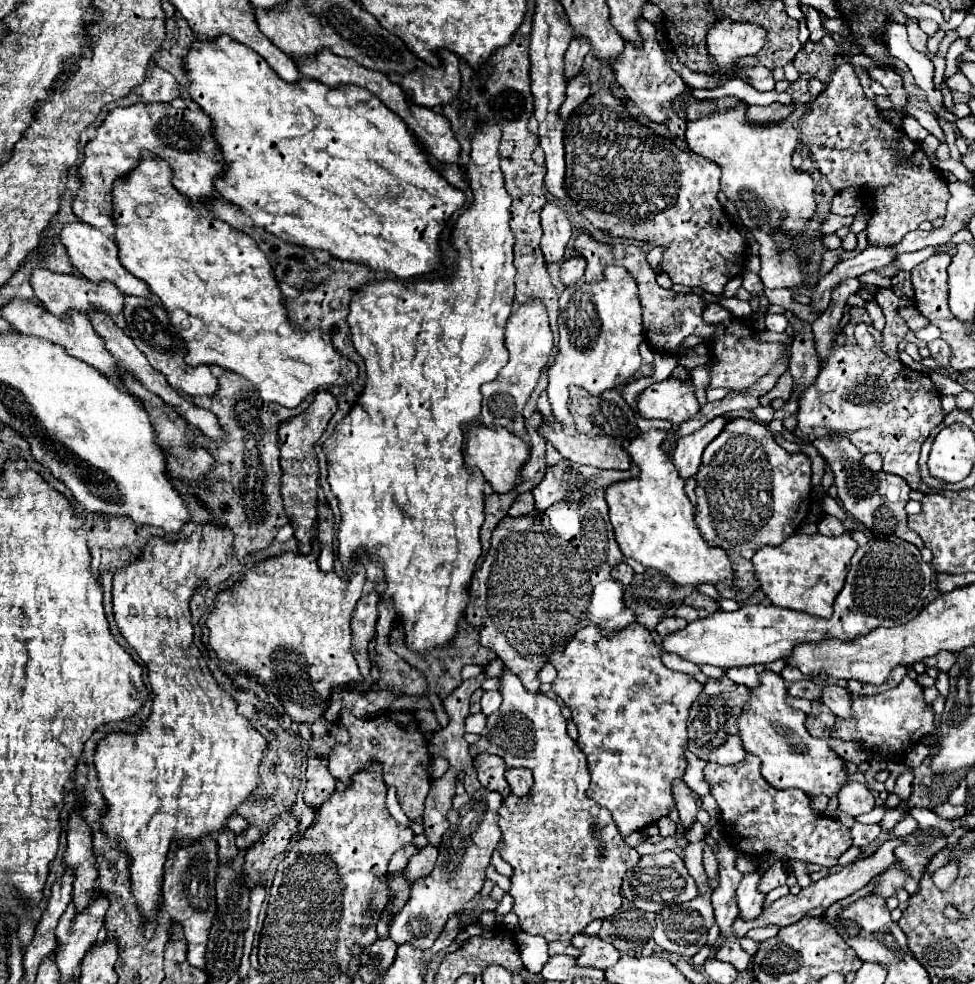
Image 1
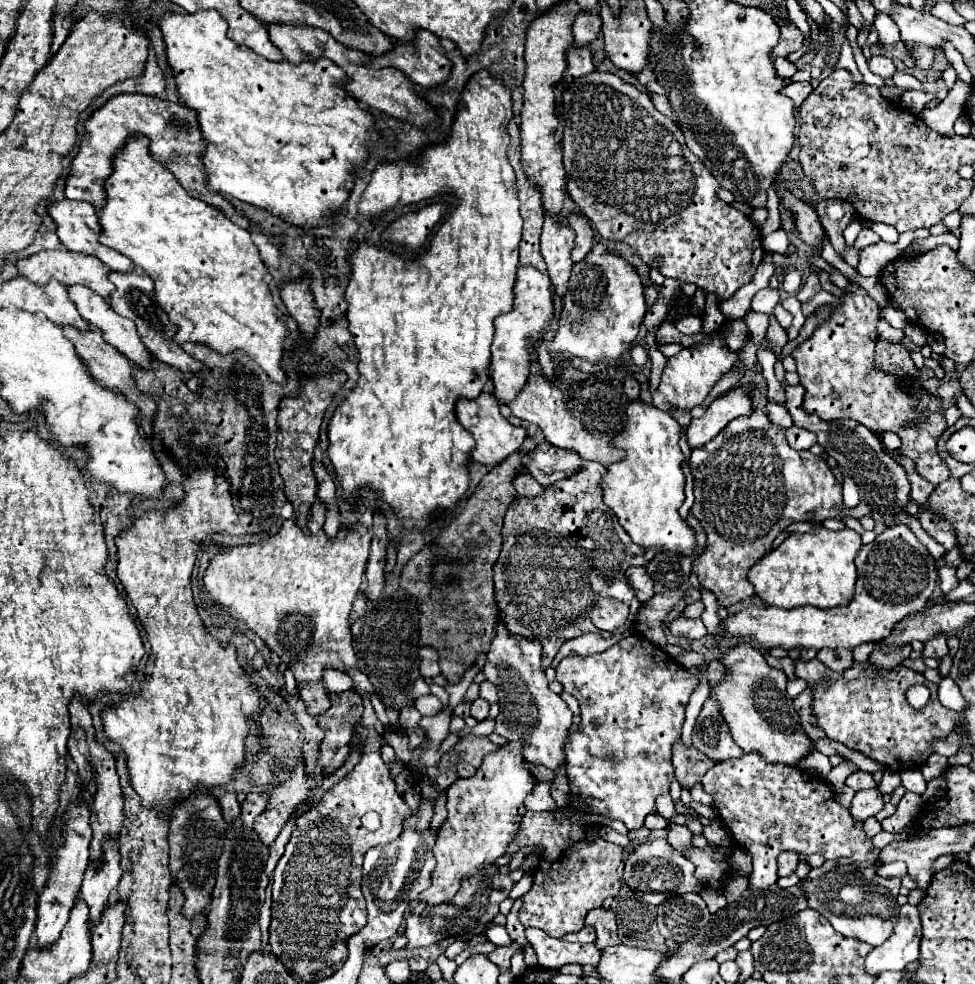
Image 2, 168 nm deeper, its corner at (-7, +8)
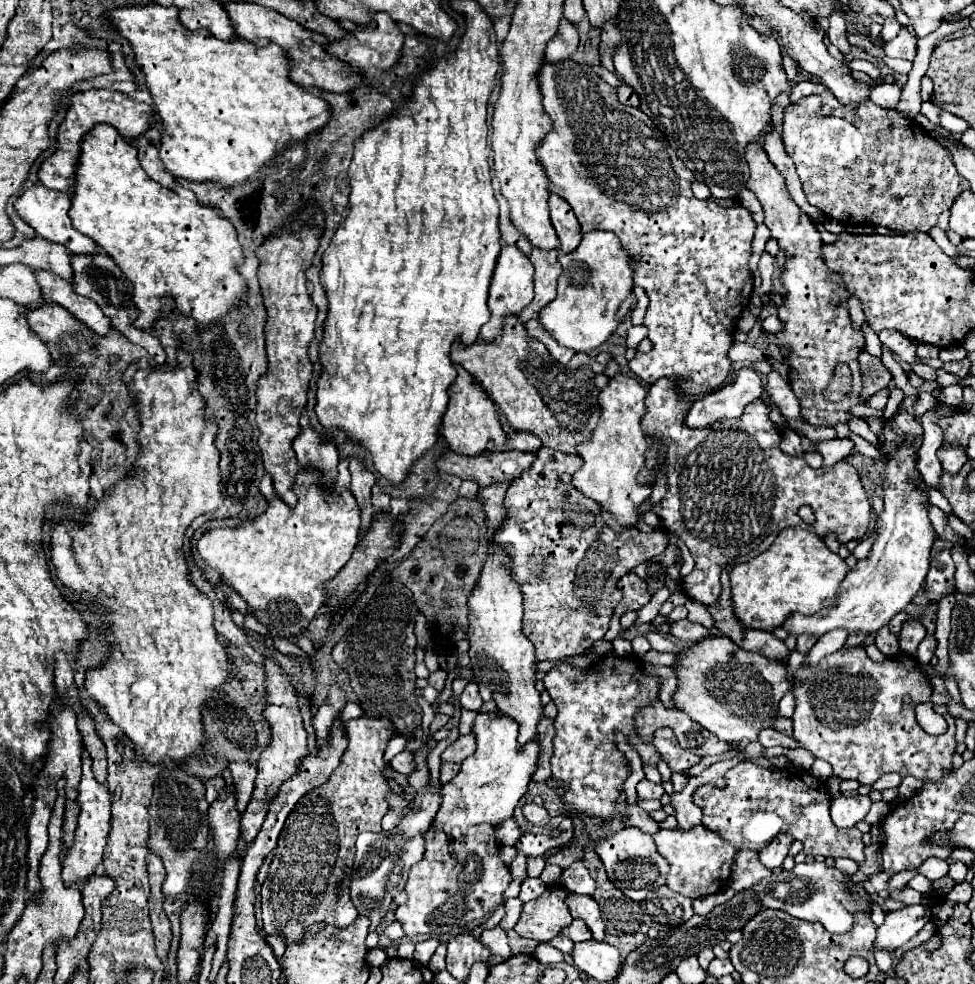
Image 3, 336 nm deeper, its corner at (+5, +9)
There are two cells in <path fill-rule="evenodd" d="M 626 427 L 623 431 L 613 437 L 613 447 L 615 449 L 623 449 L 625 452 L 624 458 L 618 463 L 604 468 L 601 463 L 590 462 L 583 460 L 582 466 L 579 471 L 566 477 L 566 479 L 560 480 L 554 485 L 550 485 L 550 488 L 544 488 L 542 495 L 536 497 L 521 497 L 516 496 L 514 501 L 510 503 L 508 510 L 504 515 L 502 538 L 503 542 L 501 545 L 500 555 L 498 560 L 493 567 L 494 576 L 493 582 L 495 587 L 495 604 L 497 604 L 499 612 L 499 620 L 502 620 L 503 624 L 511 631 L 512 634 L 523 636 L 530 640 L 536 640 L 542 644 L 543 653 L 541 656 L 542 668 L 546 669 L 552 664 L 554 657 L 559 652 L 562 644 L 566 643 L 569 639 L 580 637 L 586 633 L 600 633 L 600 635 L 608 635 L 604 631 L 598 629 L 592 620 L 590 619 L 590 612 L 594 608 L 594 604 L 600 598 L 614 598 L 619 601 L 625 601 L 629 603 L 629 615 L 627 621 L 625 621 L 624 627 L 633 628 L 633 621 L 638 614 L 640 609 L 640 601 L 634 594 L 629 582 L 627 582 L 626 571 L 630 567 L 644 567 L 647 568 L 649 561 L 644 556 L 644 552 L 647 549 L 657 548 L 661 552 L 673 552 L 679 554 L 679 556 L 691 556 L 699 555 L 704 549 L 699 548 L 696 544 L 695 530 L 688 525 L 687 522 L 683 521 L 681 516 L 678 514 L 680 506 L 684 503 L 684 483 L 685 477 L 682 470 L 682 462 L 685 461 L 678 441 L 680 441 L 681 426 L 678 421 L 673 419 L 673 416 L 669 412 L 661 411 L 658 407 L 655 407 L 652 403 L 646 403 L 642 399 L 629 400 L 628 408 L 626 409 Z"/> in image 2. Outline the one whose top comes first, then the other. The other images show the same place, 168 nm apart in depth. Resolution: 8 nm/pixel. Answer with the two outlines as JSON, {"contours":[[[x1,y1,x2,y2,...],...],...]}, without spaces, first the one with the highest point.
{"contours":[[[640,398,629,400,626,415,625,429,615,435,611,442,615,449,624,450,624,458,618,463,607,466,607,471,599,484,604,504,612,509,618,523,626,530,635,545,640,545,645,550,655,547,661,552,673,552,679,556,701,554,704,549,699,548,696,544,695,530,678,514,680,506,685,501,685,477,681,466,685,461,685,456,678,445,681,426,669,412,661,411,652,403,646,403]],[[583,460,579,471,570,477,566,477,566,479,554,483,554,485,550,485,550,488,544,488,542,495,538,495,536,497,516,496,514,501,510,503,510,506,504,515,503,529,501,532,503,542,498,560,496,560,496,563,493,567,495,604,497,604,499,612,498,619,502,620,503,624,506,625,512,634,517,634,530,640,536,640,538,643,542,644,543,653,541,656,541,665,544,669,552,664,552,661,555,659,554,657,557,655,556,653,559,652,562,644,566,643,566,641,569,639,580,637,586,633,600,633,600,635,608,635,608,633,604,633,604,631,598,629,598,627,596,627,596,625,594,625,590,619,590,612,592,612,594,604,596,604,598,599,614,598,619,601,625,601,626,603,629,603,629,615,627,621,625,621,624,627,633,628,634,618,636,617,636,614,638,614,638,610,641,606,636,594,634,594,634,589,632,589,631,585,629,585,629,582,627,582,626,571,630,569,630,567,647,568,649,561,644,556,645,549,640,547,640,545,634,544,634,541,632,541,631,537,628,536,626,530,624,530,622,525,618,523,617,517,614,515,612,509,604,504,602,490,600,489,599,484,606,471,607,468,604,468,601,463]]]}

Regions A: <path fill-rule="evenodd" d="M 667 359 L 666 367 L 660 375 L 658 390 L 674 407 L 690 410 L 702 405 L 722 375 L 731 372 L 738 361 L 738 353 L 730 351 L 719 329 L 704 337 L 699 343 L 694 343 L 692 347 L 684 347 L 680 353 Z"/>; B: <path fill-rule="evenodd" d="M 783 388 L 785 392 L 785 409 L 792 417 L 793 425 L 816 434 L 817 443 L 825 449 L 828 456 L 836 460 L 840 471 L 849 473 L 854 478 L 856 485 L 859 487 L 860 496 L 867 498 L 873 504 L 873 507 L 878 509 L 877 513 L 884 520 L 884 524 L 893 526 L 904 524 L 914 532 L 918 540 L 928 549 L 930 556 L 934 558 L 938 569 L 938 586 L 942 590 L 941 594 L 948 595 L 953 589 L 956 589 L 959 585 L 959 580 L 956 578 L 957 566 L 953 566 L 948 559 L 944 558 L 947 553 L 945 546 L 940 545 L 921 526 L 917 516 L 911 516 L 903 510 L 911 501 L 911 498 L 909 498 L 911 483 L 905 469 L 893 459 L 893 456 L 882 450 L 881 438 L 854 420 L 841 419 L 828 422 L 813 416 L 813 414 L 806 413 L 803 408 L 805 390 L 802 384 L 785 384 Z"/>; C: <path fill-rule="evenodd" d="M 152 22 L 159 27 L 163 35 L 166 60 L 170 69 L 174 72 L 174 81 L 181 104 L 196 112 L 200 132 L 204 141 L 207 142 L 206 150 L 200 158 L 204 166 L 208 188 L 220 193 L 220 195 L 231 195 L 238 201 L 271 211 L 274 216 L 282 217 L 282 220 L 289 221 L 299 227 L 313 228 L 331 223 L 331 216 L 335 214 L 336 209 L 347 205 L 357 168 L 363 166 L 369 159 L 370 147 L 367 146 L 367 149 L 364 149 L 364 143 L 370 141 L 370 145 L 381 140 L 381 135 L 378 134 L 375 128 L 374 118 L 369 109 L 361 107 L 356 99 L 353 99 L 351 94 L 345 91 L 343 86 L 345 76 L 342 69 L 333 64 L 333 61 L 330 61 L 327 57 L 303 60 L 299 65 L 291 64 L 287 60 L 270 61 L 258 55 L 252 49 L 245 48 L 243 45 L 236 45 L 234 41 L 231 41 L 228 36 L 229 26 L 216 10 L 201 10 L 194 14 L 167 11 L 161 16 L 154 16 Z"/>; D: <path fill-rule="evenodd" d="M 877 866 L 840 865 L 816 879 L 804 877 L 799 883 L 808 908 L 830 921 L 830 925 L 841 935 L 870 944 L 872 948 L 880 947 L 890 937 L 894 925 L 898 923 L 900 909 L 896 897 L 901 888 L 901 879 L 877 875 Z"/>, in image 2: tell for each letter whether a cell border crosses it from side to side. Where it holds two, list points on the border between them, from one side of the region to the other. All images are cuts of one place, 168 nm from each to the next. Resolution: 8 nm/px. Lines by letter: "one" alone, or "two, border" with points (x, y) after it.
A: one
B: one
C: one
D: one

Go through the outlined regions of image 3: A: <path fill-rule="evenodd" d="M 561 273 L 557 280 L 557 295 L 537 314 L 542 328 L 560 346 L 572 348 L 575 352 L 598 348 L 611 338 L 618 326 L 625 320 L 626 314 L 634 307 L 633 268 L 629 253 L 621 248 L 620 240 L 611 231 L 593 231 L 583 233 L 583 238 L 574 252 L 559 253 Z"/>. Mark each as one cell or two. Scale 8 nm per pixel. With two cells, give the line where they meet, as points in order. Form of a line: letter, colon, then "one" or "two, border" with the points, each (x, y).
A: one

